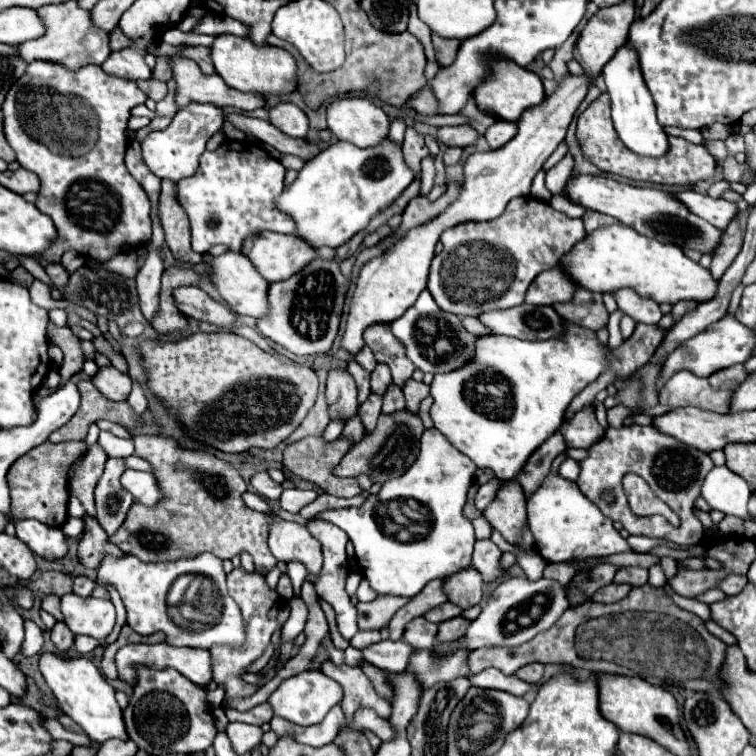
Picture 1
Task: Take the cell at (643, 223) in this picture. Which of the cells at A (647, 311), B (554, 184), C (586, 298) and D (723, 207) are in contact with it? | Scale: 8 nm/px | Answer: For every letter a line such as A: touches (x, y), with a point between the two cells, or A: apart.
A: apart
B: touches (565, 185)
C: apart
D: touches (696, 213)

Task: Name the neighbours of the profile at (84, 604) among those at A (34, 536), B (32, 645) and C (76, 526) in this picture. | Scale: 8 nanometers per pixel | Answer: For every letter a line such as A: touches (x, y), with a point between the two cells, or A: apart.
A: apart
B: apart
C: apart

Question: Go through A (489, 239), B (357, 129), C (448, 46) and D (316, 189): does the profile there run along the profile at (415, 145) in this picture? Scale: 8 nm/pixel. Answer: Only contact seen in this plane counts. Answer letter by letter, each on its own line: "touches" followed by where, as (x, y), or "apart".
A: apart
B: apart
C: apart
D: touches (407, 162)

